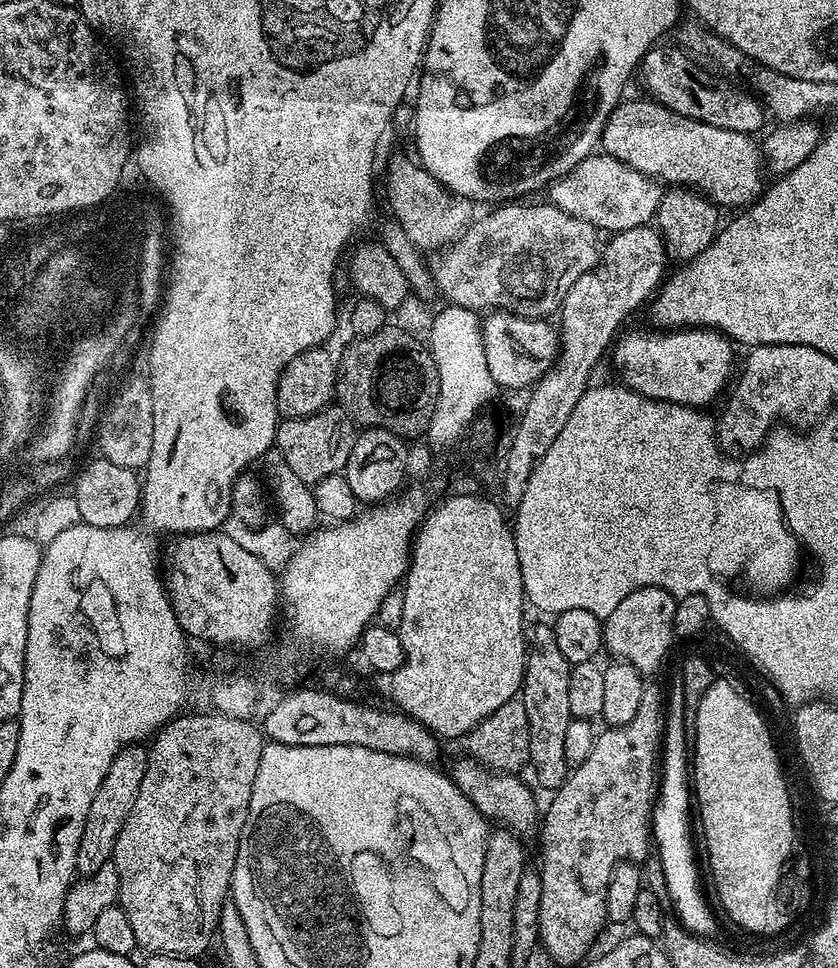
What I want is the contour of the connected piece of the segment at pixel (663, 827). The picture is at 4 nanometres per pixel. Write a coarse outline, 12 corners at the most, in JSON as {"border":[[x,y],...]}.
{"border":[[661,753],[653,843],[677,921],[715,937],[690,830],[690,758]]}

